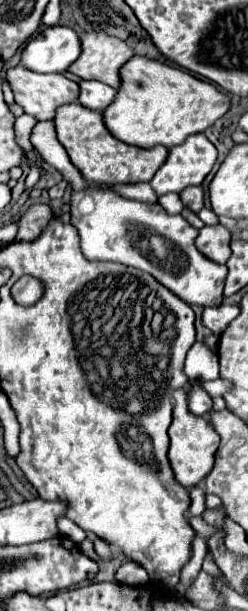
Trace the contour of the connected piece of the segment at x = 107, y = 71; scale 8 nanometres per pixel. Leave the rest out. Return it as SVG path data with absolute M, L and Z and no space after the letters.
M102 33L82 35L82 55L74 61L70 71L82 79L96 79L114 89L120 87L120 67L134 55L122 41Z

